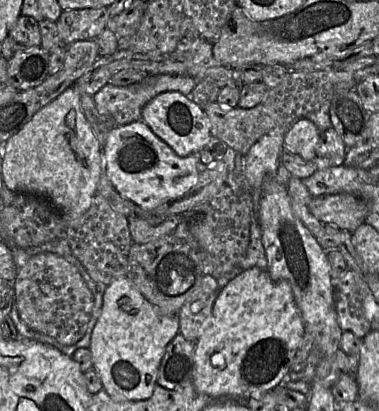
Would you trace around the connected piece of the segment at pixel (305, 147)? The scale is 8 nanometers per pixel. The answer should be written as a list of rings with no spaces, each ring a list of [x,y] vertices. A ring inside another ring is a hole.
[[[307,118],[295,121],[284,136],[284,149],[307,161],[315,160],[320,130]]]

